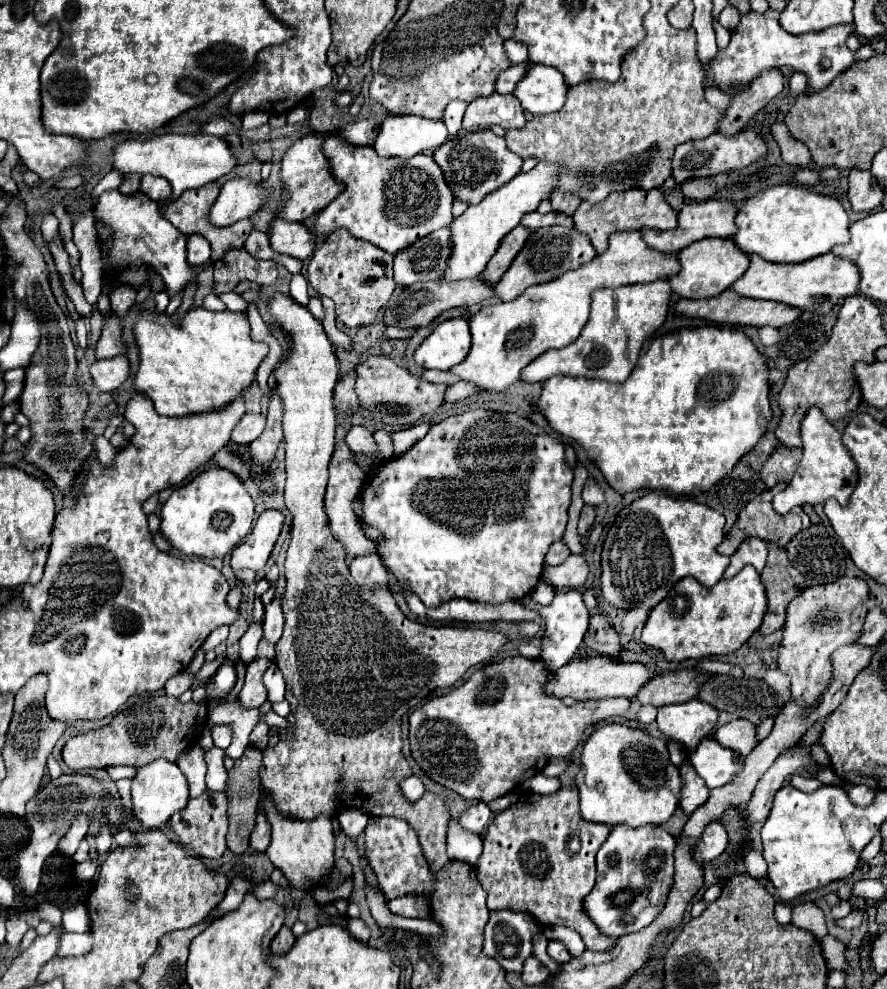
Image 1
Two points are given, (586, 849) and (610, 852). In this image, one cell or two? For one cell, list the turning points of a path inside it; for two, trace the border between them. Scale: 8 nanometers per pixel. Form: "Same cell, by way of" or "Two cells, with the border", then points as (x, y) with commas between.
Two cells, with the border (611, 827), (606, 843), (602, 844), (596, 856), (596, 885), (593, 892), (590, 892), (590, 895), (585, 899), (585, 904)

